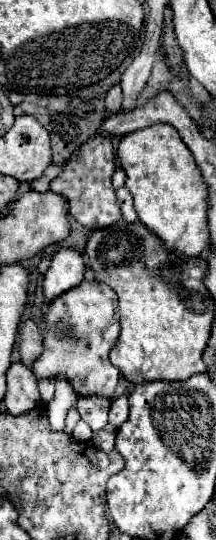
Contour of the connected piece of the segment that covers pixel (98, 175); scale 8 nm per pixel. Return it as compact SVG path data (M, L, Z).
M91 138L79 150L73 152L71 160L63 168L63 172L51 180L49 190L59 192L69 200L69 214L87 228L105 228L121 218L119 204L115 200L115 192L111 186L111 176L115 172L115 154L109 138Z

